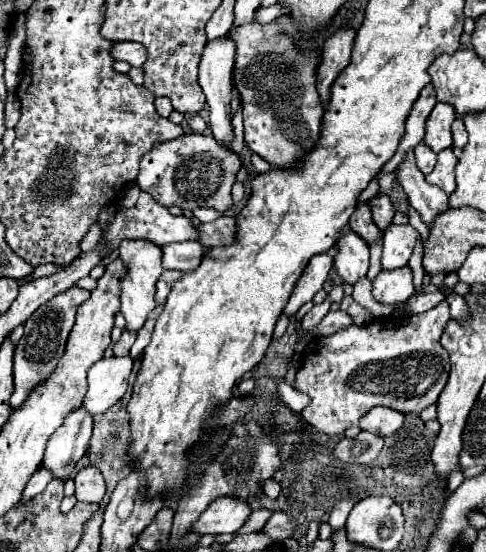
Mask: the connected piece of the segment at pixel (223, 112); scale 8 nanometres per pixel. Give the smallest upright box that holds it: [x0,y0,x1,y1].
[198,37,236,149]

